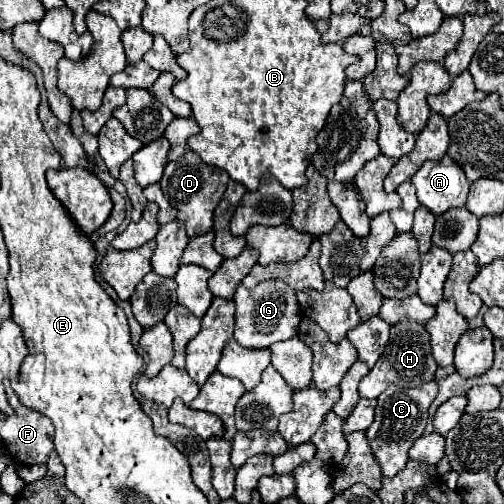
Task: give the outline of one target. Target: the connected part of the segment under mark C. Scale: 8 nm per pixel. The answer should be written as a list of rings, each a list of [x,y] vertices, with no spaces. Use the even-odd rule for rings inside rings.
[[[428,381],[416,389],[402,389],[402,387],[392,385],[378,397],[376,417],[374,417],[374,423],[366,431],[366,437],[368,437],[368,445],[376,461],[382,467],[384,477],[394,477],[400,469],[404,469],[408,461],[406,441],[410,439],[410,447],[412,447],[412,443],[424,433],[426,419],[428,419],[428,407],[432,405],[436,393],[438,393],[436,381]]]

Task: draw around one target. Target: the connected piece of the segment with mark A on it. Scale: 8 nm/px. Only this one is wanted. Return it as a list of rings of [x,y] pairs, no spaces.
[[[444,155],[440,161],[426,161],[410,181],[416,187],[420,205],[428,207],[434,215],[442,215],[446,213],[446,209],[452,209],[452,207],[464,207],[468,189],[470,189],[470,183],[464,177],[464,171],[448,155]]]

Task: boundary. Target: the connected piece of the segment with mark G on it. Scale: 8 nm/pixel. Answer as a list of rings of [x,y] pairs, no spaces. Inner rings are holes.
[[[264,281],[256,289],[246,289],[238,285],[234,293],[236,303],[236,329],[234,339],[248,349],[264,349],[276,341],[286,341],[298,333],[300,307],[296,301],[296,291],[292,291],[284,281]]]

